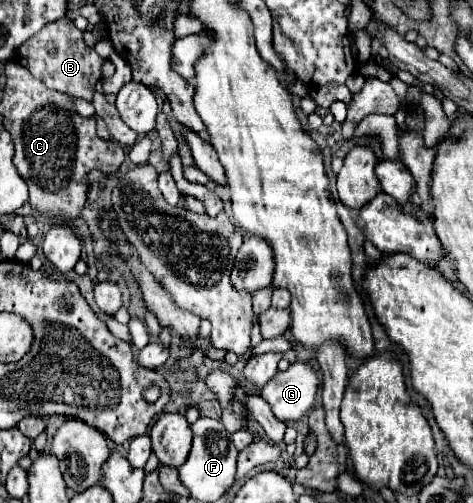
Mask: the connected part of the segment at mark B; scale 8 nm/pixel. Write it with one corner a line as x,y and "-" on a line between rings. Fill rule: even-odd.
58,19
50,25
44,25
34,37
30,37
16,55
18,63
24,65
36,79
40,79
48,89
68,93
74,97
82,97
86,101
92,99
94,85
102,79
100,67
104,59
96,51
84,51
82,31
68,19
-
48,45
54,45
54,53
48,51

